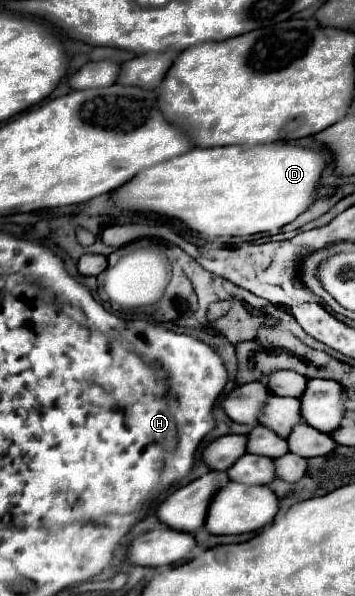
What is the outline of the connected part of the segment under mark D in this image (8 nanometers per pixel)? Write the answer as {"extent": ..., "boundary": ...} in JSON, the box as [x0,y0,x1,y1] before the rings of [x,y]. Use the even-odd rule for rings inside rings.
{"extent":[113,144,329,238],"boundary":[[[257,144],[257,146],[221,146],[221,148],[191,148],[189,152],[169,158],[161,164],[141,170],[129,182],[121,184],[113,196],[113,206],[133,212],[155,212],[167,218],[181,220],[187,228],[215,238],[251,236],[259,232],[279,230],[293,222],[315,202],[319,176],[325,170],[329,154],[315,152],[293,144]]]}

